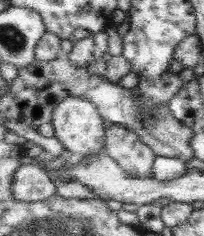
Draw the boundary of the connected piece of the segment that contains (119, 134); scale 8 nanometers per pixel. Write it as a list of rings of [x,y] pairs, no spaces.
[[[112,124],[107,130],[105,153],[134,178],[155,178],[156,153],[133,130]]]

